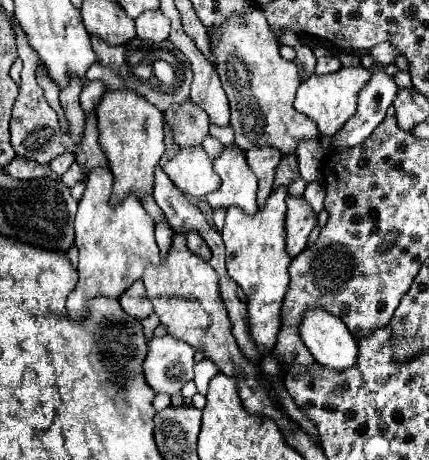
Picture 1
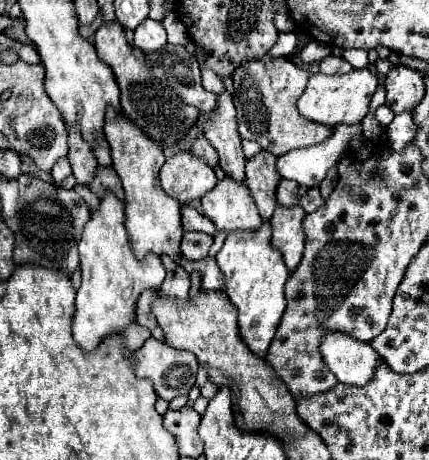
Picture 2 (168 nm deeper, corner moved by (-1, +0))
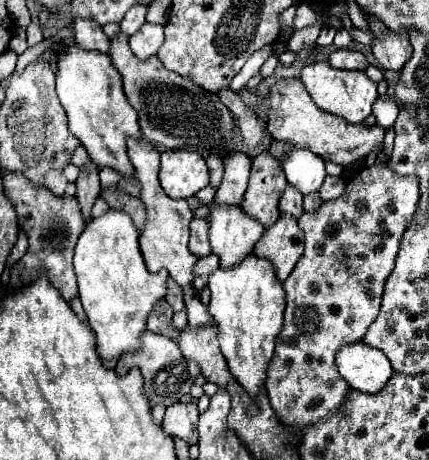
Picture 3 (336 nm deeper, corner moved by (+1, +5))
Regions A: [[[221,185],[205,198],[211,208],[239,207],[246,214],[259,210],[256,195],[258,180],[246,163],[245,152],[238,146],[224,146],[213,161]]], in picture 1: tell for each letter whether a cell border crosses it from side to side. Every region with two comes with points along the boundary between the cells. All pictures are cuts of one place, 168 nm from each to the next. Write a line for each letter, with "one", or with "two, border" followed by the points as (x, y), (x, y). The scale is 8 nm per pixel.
A: one

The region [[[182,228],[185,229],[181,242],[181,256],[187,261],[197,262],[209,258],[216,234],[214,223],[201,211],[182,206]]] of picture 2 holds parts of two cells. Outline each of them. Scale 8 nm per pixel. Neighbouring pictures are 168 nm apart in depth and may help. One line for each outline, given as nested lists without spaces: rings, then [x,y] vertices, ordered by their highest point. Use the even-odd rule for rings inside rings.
[[[182,206],[182,228],[185,231],[200,231],[209,233],[214,236],[216,234],[214,223],[210,222],[201,211],[190,206]]]
[[[185,231],[181,242],[181,256],[187,261],[197,262],[209,258],[214,236],[200,231]]]

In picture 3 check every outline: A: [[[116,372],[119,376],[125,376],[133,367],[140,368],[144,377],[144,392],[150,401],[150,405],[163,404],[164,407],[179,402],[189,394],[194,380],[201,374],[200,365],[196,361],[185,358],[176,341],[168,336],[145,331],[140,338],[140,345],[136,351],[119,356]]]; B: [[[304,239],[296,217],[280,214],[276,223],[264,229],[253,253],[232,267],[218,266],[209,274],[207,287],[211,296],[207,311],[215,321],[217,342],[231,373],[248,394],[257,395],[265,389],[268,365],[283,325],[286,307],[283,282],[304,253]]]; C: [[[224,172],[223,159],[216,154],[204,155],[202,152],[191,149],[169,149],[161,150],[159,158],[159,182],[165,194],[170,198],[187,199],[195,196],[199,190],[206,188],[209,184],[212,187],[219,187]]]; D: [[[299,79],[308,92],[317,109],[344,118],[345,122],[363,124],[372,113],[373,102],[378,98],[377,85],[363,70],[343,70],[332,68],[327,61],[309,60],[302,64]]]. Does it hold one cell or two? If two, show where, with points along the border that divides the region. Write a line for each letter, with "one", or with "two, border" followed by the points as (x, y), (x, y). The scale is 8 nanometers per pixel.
A: one
B: two, border (253, 253), (260, 257), (265, 257), (273, 265), (277, 277), (282, 282)
C: two, border (204, 155), (208, 169), (210, 183)
D: one

